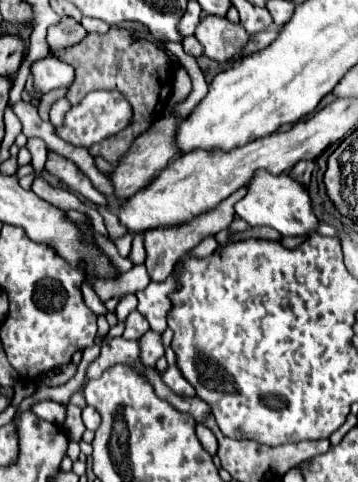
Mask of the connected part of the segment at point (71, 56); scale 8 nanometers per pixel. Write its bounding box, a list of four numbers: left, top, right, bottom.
[56,28,172,166]

